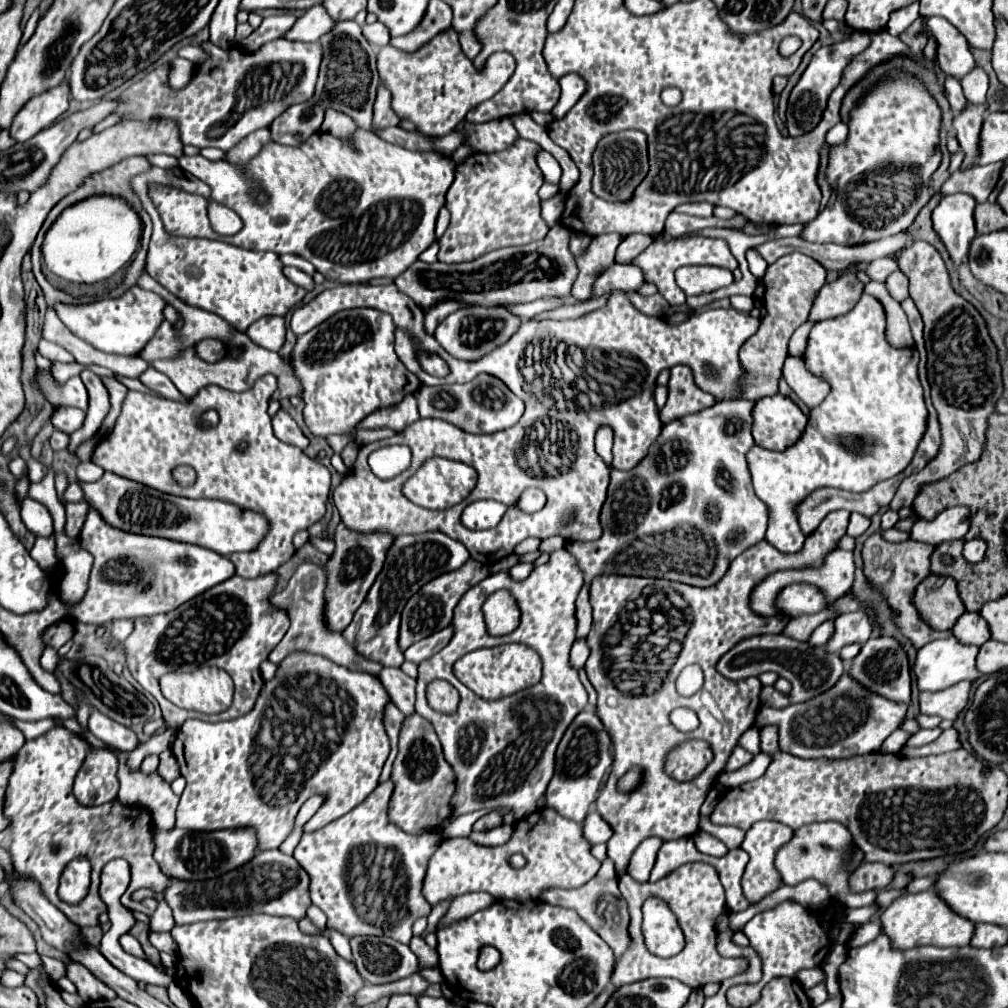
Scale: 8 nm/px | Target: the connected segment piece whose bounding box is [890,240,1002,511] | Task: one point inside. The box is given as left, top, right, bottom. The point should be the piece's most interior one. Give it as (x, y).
(955, 334)

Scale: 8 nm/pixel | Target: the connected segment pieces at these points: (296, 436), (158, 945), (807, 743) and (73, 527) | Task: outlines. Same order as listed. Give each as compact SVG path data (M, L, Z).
M278 410L276 412L276 416L272 418L272 426L274 426L276 438L280 438L282 442L294 444L300 450L304 450L308 446L308 438L302 434L300 426L296 424L296 420L286 410Z
M164 932L164 934L150 934L150 942L156 950L160 952L168 952L172 954L174 952L174 940L170 938L170 932Z
M844 674L840 682L828 692L802 704L794 704L782 710L760 708L756 716L758 726L778 726L780 750L798 758L852 758L858 754L878 752L886 736L890 736L904 720L908 706L890 702L878 694L870 694L856 686L856 682Z
M86 502L66 504L64 508L66 508L66 526L64 526L64 532L66 532L66 536L76 538L80 534L80 530L82 530L82 522L84 522L88 504Z

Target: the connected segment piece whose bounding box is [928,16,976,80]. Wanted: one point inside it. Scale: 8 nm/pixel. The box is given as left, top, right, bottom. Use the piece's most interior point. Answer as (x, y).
(954, 58)

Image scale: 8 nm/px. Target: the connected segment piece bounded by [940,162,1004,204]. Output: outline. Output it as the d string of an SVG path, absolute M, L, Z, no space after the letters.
M994 162L986 166L976 166L974 170L968 170L968 172L956 172L948 178L948 182L944 182L940 192L944 196L964 192L964 194L974 196L978 204L986 202L986 198L990 196L990 192L994 190L1000 178L1002 168L1004 168L1004 162Z

